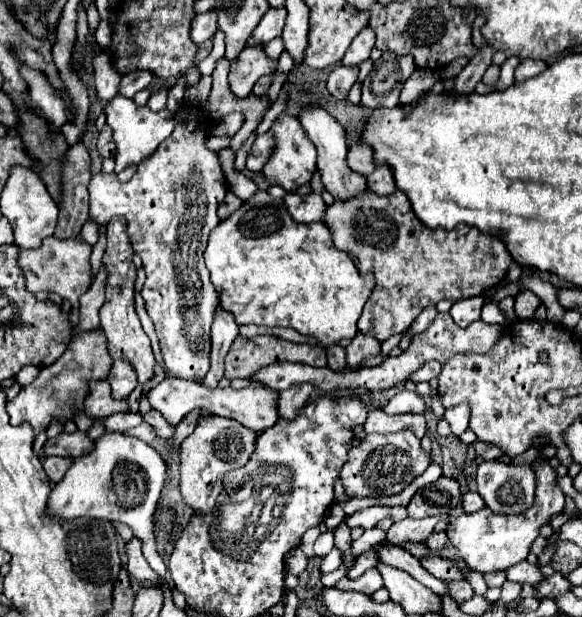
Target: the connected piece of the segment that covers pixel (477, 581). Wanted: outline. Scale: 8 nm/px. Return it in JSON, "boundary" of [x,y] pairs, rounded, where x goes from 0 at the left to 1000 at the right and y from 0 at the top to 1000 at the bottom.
{"boundary":[[[804,924],[804,940],[808,940],[808,947],[811,947],[811,953],[814,953],[814,963],[825,963],[825,966],[832,966],[835,963],[835,943],[832,943],[832,937],[821,930],[821,927],[808,927]]]}

